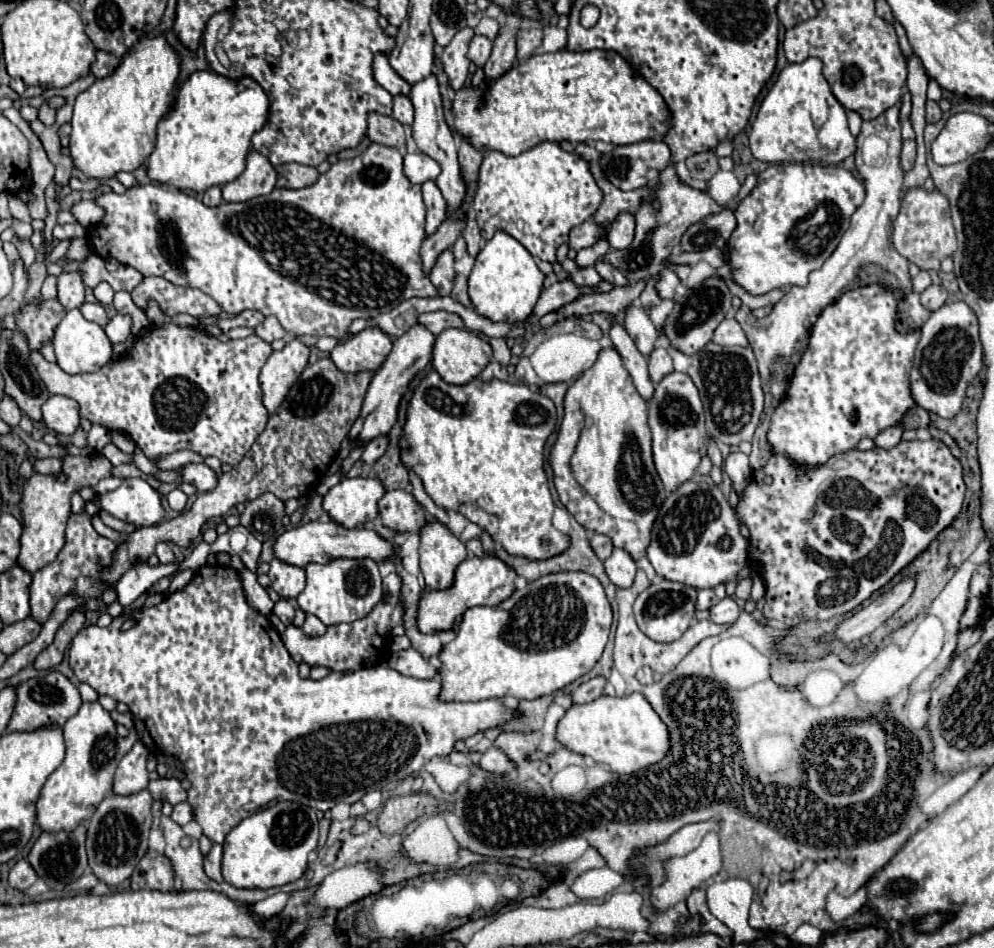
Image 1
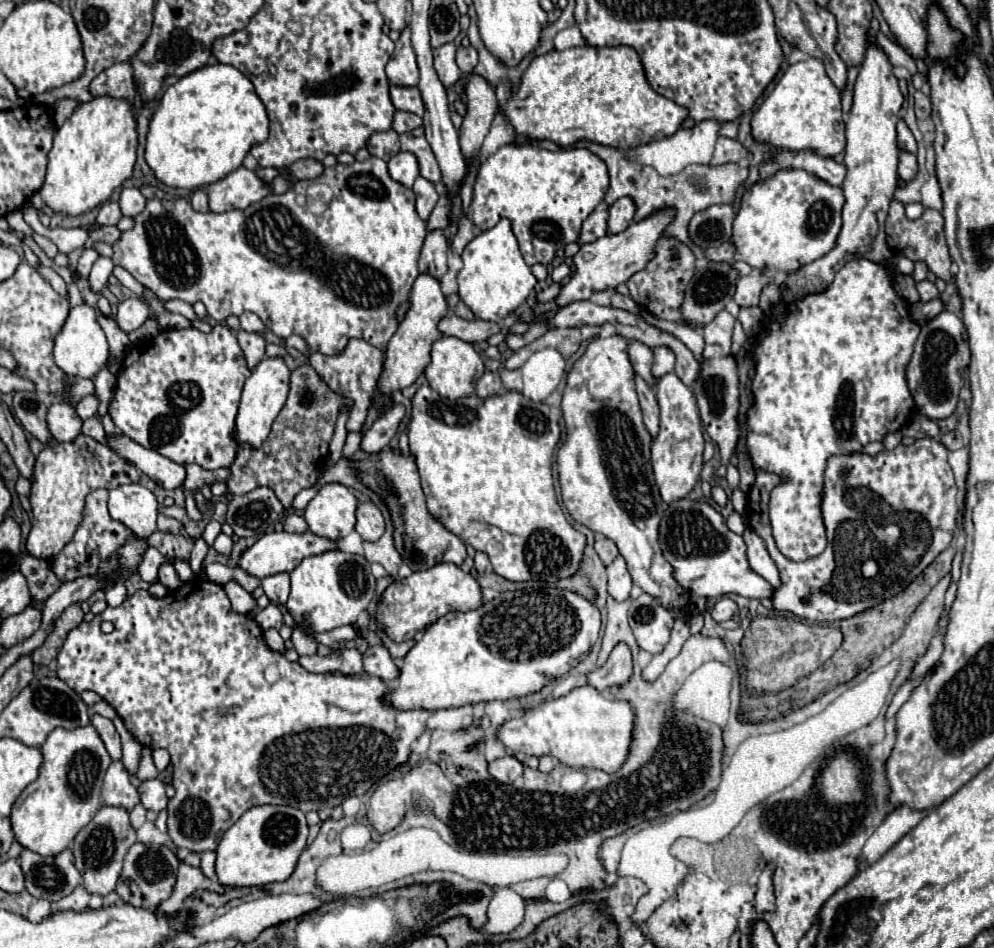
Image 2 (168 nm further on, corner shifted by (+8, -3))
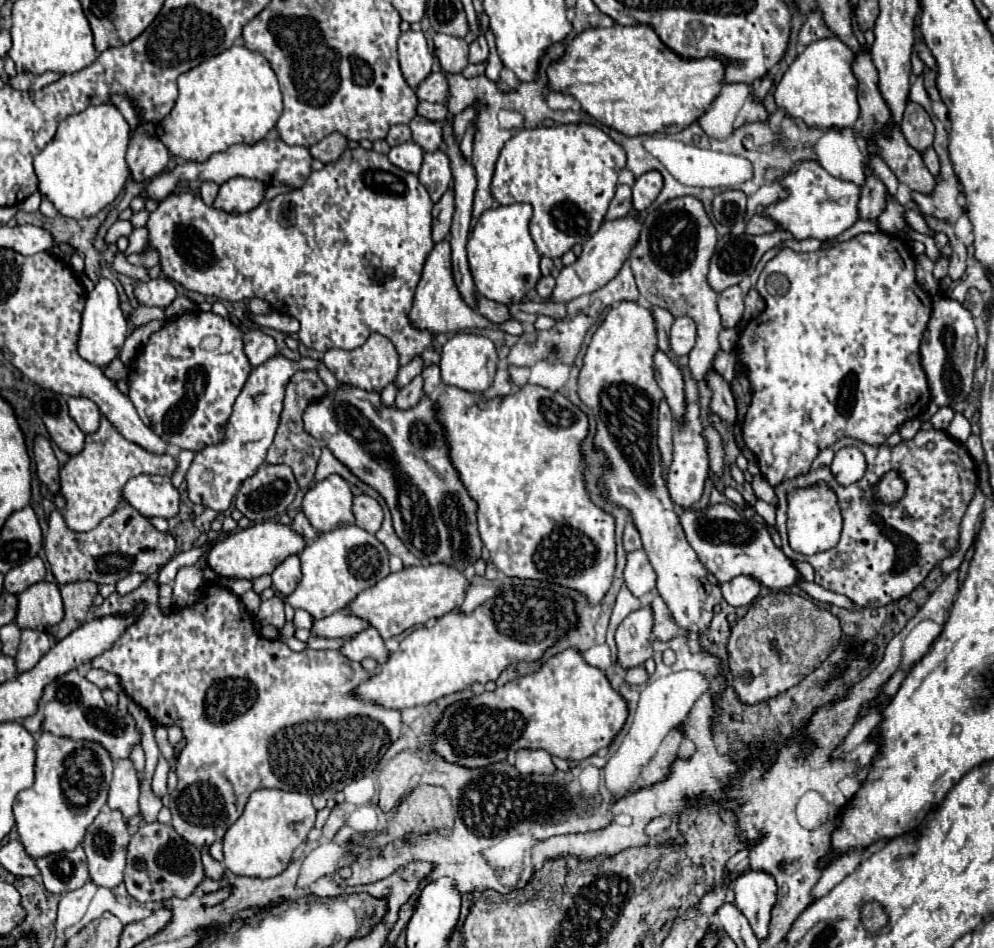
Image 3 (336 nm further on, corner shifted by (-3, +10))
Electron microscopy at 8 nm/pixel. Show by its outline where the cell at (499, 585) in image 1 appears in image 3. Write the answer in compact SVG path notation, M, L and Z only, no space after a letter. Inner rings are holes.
M438 563L428 567L406 567L398 573L390 573L388 577L384 577L384 581L378 581L372 589L360 593L356 599L352 599L352 605L346 605L346 611L368 621L382 639L388 639L400 635L414 625L424 625L428 619L450 613L462 603L466 589L466 577L450 565Z

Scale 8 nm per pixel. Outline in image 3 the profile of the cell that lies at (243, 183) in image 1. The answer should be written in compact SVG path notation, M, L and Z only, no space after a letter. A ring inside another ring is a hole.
M234 177L220 185L220 193L214 201L214 209L220 209L224 213L246 213L260 205L264 199L264 185L254 179Z

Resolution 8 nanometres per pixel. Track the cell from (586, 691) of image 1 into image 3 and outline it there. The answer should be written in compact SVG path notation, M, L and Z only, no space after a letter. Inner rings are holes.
M642 605L640 609L632 611L616 631L616 645L618 645L618 663L626 669L644 665L648 657L652 657L652 643L650 643L650 629L654 617L650 605Z

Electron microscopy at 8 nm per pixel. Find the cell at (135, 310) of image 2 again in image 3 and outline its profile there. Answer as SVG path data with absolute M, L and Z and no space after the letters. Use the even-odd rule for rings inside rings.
M156 277L150 281L140 281L136 287L136 299L140 305L148 305L148 307L168 307L174 299L176 299L176 287L170 279L166 277Z

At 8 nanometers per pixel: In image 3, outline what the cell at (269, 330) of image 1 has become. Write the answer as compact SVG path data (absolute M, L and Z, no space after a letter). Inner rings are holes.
M254 329L244 335L244 353L246 353L250 365L258 367L276 355L276 343L270 335L262 333L260 329Z

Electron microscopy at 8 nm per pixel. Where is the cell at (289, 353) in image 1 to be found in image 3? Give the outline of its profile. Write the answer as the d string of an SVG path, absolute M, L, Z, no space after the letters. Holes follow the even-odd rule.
M276 355L250 371L250 377L244 383L244 389L234 401L224 441L216 445L206 445L202 451L198 451L186 473L188 497L192 503L200 503L210 509L230 507L240 485L248 477L252 477L252 473L256 473L256 469L264 463L266 451L272 445L272 439L280 421L284 389L296 371L298 371L298 365L282 355Z

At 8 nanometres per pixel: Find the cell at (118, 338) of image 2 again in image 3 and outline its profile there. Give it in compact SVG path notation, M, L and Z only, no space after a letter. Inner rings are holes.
M138 307L134 311L134 315L130 317L130 327L140 327L148 321L164 321L164 309L156 309L156 307Z

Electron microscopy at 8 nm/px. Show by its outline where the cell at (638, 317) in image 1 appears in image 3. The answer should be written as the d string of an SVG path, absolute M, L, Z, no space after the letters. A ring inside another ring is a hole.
M658 351L654 355L654 369L656 369L656 381L658 381L660 389L664 391L666 401L668 401L668 405L672 409L672 417L674 417L676 425L680 425L684 421L684 413L686 413L684 377L682 377L682 371L662 351Z

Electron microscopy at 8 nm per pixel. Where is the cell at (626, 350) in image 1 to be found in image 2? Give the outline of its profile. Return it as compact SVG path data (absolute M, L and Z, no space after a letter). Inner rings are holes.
M635 374L635 390L637 390L641 412L643 412L643 422L645 422L647 430L651 432L651 436L655 436L659 432L659 406L657 406L657 398L655 398L651 386L639 374Z

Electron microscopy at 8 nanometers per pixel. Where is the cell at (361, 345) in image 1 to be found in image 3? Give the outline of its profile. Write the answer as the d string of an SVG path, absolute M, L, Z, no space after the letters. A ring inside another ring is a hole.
M372 333L364 345L352 351L342 351L342 349L330 349L324 353L324 365L336 375L340 383L348 383L366 391L382 391L388 383L396 379L398 373L398 351L392 345L392 341L380 333Z

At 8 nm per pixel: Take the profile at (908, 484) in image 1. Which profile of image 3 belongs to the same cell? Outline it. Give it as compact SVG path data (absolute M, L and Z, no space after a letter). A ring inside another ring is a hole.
M940 429L918 431L914 439L902 441L896 447L866 445L856 439L840 439L818 453L806 475L776 487L776 527L782 537L782 551L790 559L810 563L816 573L814 581L824 589L850 597L858 607L884 607L912 593L936 567L936 563L958 549L958 527L968 509L968 503L974 497L976 481L978 475L974 469L974 459L970 457L968 449ZM848 445L854 445L864 453L868 467L860 481L842 487L836 483L830 471L830 463L836 451ZM890 469L902 471L902 477L906 481L906 495L892 505L872 503L870 497L874 483L878 483L880 477ZM820 481L826 481L828 487L836 493L844 519L844 529L836 547L806 557L792 551L788 545L786 499L794 489L810 487Z

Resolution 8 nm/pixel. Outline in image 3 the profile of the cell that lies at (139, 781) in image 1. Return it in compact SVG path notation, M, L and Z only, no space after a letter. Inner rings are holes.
M128 759L116 761L114 777L108 791L108 807L120 811L126 819L130 819L138 815L138 797L140 797L140 783L132 761Z

